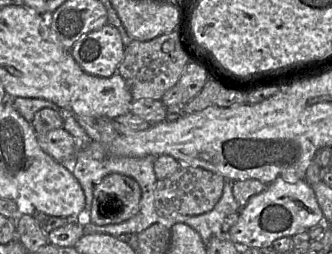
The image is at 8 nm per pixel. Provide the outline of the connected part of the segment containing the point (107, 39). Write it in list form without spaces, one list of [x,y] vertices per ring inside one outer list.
[[[110,24],[83,35],[70,52],[87,74],[111,77],[123,61],[125,46],[120,32]]]

